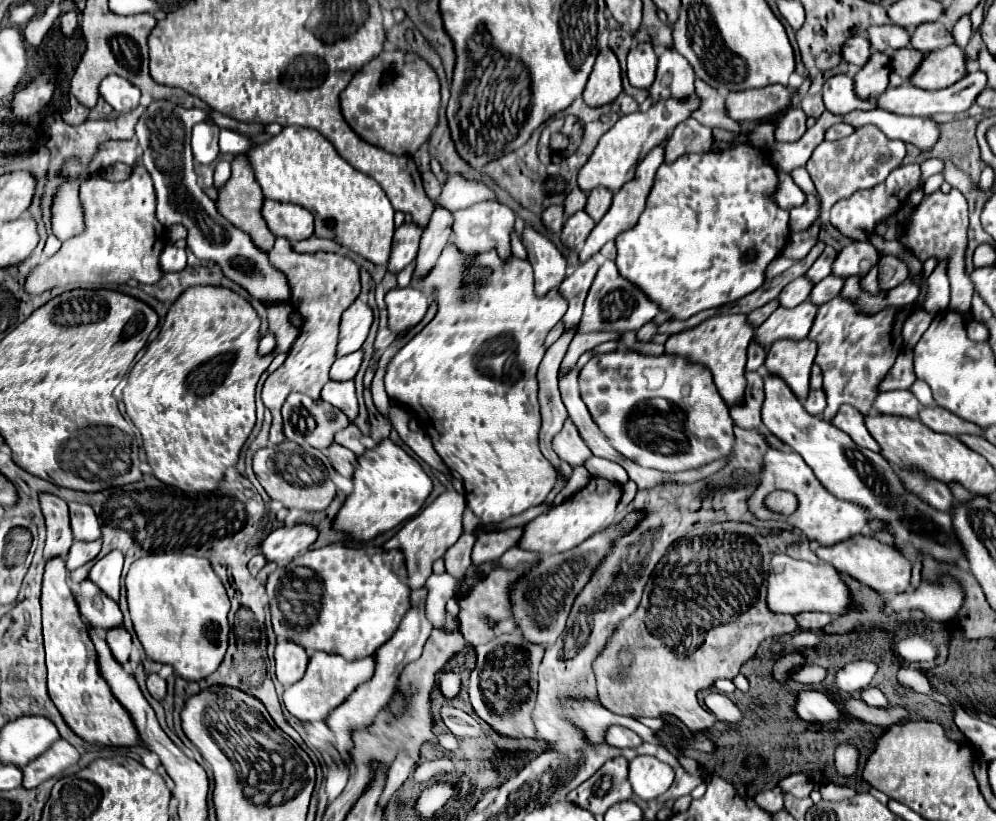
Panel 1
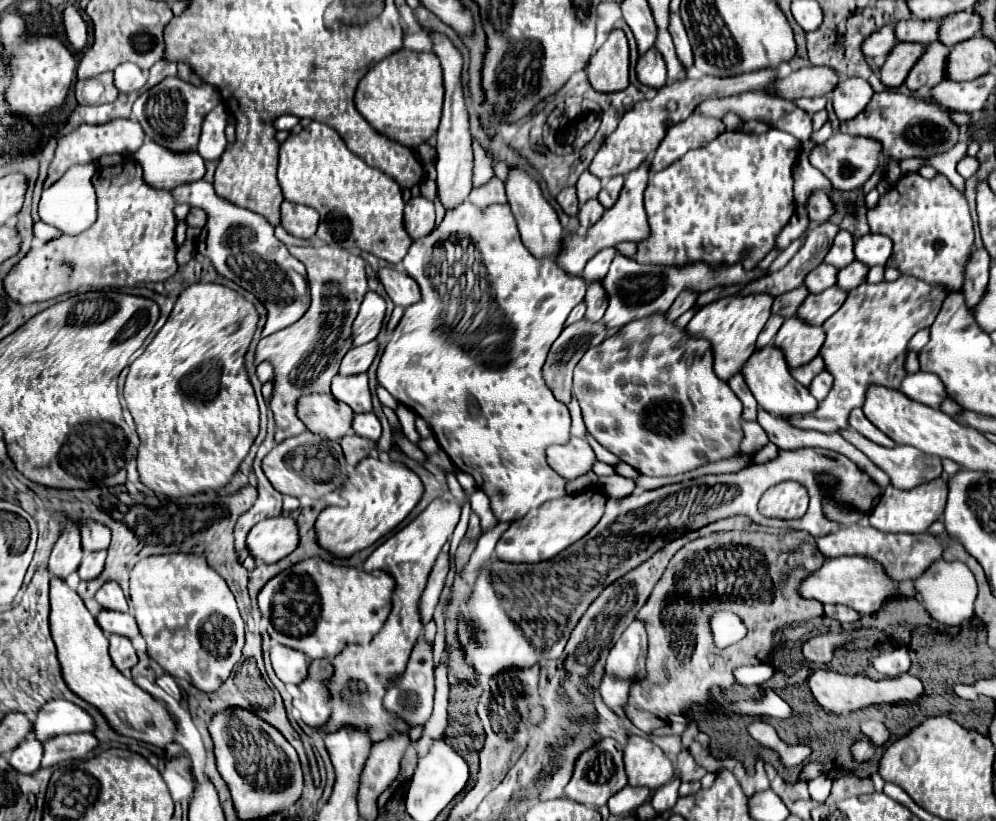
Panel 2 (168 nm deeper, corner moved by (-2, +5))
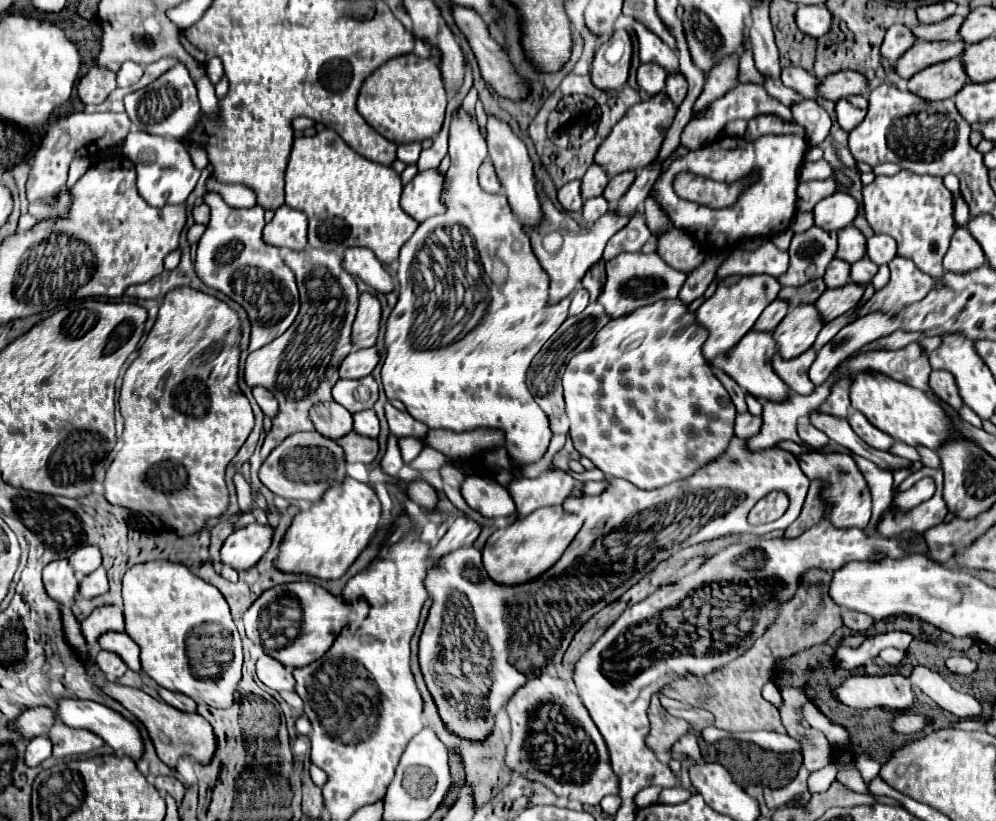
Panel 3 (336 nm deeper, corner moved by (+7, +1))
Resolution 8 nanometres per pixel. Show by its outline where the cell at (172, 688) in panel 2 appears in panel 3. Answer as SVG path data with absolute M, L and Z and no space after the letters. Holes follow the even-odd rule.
M158 688L158 694L162 696L164 702L168 702L170 706L174 706L174 708L178 708L178 710L182 710L182 712L196 712L196 706L198 706L198 704L196 704L192 698L184 696L184 694L168 692L168 690L164 690L164 688Z

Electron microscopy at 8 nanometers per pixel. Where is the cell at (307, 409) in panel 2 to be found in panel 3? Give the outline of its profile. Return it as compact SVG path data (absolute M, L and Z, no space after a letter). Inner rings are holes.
M320 402L312 406L310 418L316 430L332 440L338 440L344 434L352 432L352 414L338 402Z

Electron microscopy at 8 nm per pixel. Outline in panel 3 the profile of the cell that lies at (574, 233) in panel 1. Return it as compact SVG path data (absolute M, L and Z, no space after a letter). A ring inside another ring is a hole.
M596 196L596 198L590 198L584 202L584 208L582 208L582 214L584 214L584 220L588 224L594 224L600 216L604 216L608 212L610 204L606 202L604 196Z

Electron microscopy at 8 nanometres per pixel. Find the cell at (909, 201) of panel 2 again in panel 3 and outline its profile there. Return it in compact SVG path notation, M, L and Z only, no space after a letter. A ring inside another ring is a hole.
M900 170L894 176L876 176L876 180L868 186L864 186L864 208L866 208L866 220L874 228L876 234L890 234L898 242L898 256L906 256L932 278L942 278L942 258L950 246L950 238L954 230L958 228L954 222L954 210L952 210L952 194L942 184L942 178L938 176L918 176L908 170Z

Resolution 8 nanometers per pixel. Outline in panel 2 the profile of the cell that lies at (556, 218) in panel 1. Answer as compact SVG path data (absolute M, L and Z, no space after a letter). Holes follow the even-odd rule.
M565 188L557 194L557 202L559 206L563 208L563 212L567 216L577 216L579 212L579 202L577 202L577 194L575 194L575 188Z

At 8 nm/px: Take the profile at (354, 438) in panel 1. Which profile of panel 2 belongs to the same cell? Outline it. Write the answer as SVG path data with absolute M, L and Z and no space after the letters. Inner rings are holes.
M367 412L367 414L357 414L353 418L353 424L351 424L353 432L357 432L357 436L361 438L369 438L373 442L379 440L381 436L381 424L377 420L377 416L373 412Z

